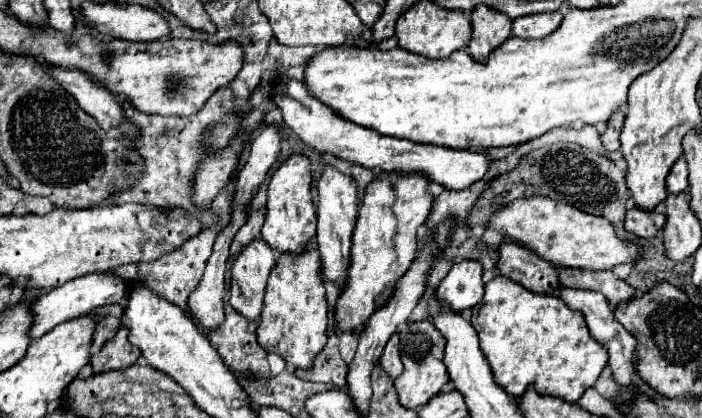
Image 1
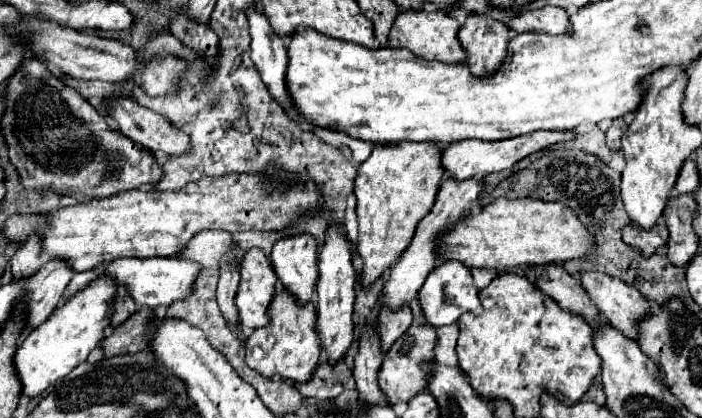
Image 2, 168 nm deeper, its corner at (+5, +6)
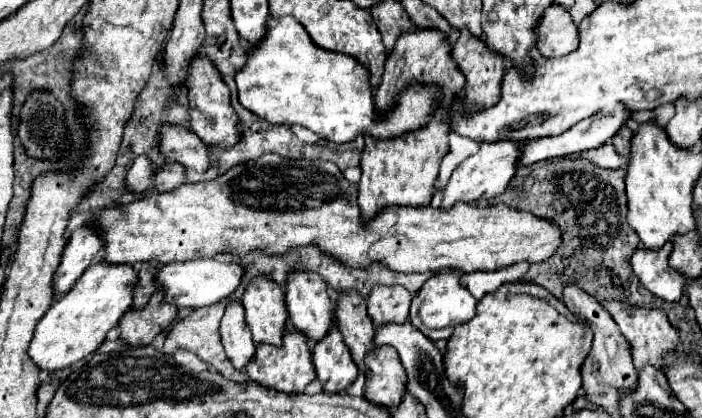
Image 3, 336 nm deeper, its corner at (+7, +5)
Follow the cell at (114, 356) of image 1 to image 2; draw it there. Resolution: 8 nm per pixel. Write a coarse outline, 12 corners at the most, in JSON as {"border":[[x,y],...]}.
{"border":[[151,309],[135,311],[101,341],[105,357],[147,349]]}

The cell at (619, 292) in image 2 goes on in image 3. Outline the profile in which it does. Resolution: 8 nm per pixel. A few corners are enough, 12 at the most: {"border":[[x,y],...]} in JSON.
{"border":[[603,302],[631,344],[637,370],[679,346],[663,310]]}

